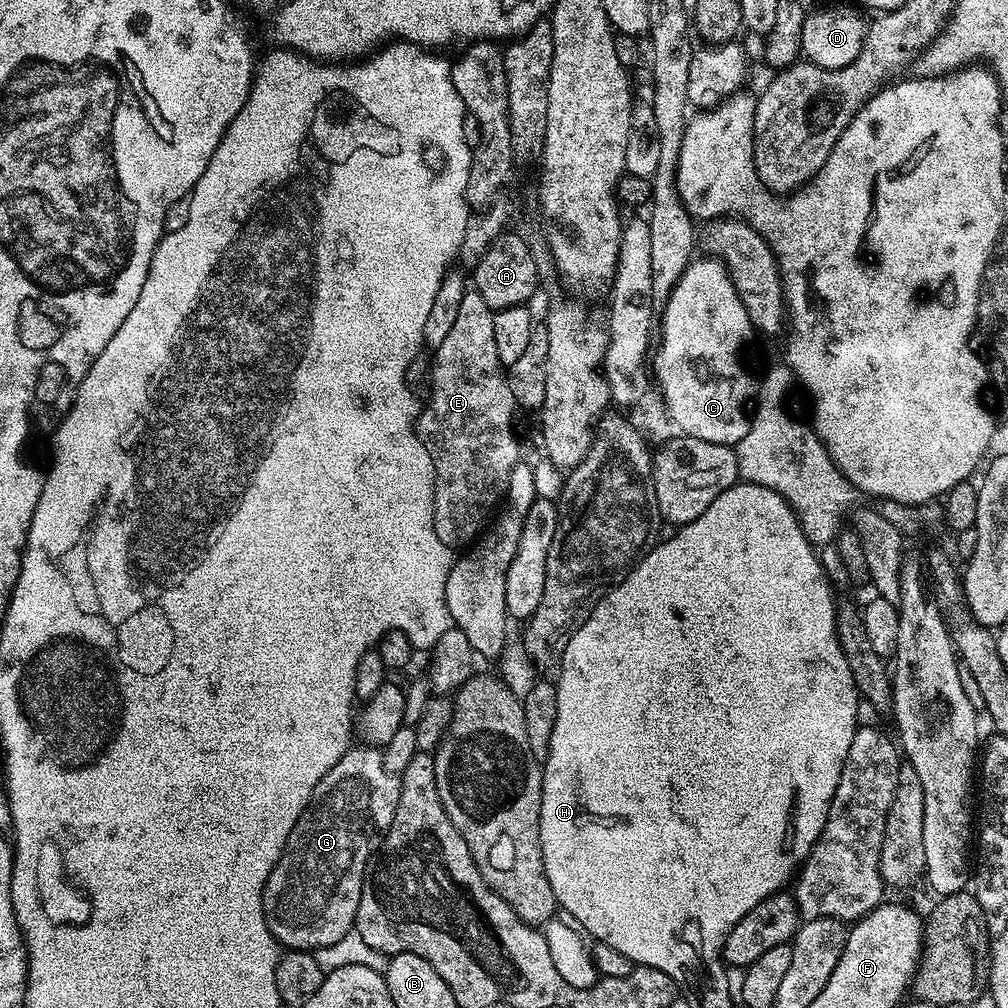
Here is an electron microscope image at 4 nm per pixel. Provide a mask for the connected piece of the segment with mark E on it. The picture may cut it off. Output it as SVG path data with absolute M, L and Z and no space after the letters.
M475 290L465 291L462 306L458 306L454 327L450 329L450 334L446 334L446 338L442 338L442 346L434 349L433 356L436 357L431 357L430 360L432 397L429 398L425 408L423 405L416 421L420 441L424 443L434 462L436 475L432 510L434 530L449 550L457 550L456 548L460 547L463 549L481 535L482 529L490 520L487 512L499 500L501 503L505 499L510 474L521 459L520 444L512 433L512 408L514 409L512 391L508 385L505 369L498 358L498 350L494 346L493 315L493 309L486 306L482 294L478 294Z

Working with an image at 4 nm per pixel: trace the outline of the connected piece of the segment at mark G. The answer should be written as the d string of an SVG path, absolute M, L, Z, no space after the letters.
M349 747L348 753L320 779L312 795L312 801L305 806L304 813L296 819L294 830L290 830L288 841L284 847L284 853L280 855L278 862L274 866L274 870L268 875L268 884L264 888L264 917L266 918L266 926L270 930L270 934L275 938L276 943L285 949L315 950L330 946L331 943L338 942L344 934L354 928L356 915L358 914L358 902L360 901L362 886L364 885L364 874L369 867L370 857L373 855L372 832L377 832L377 834L387 832L390 822L394 818L394 810L398 806L398 798L400 797L399 779L395 775L388 773L385 766L383 766L383 754L379 747L356 747Z

